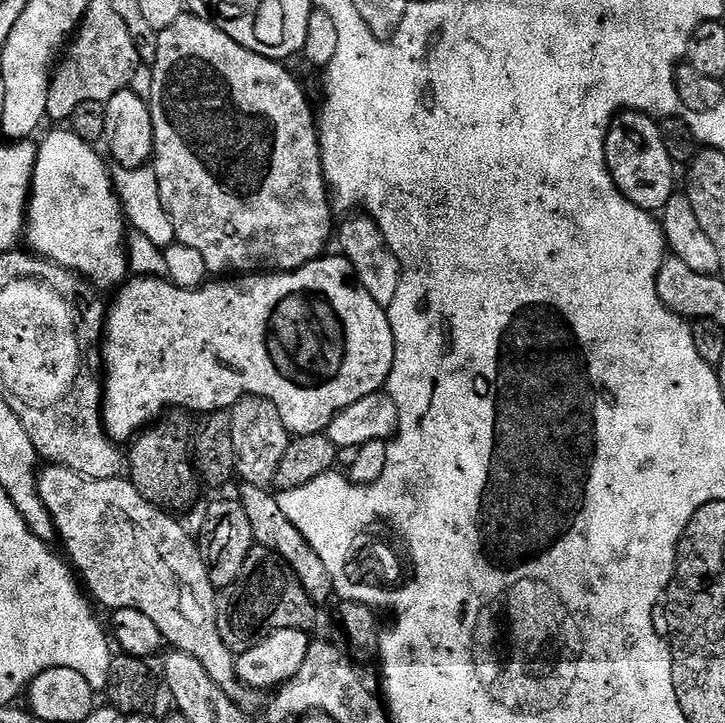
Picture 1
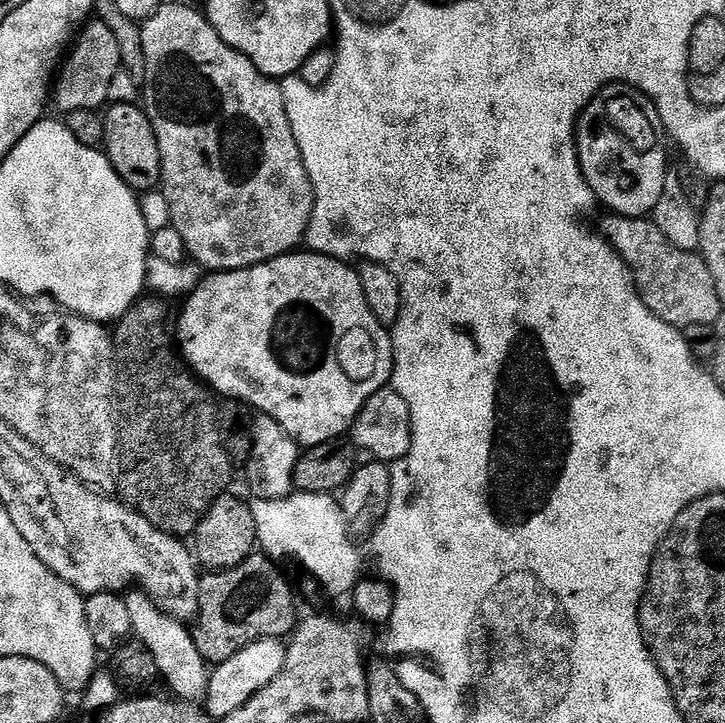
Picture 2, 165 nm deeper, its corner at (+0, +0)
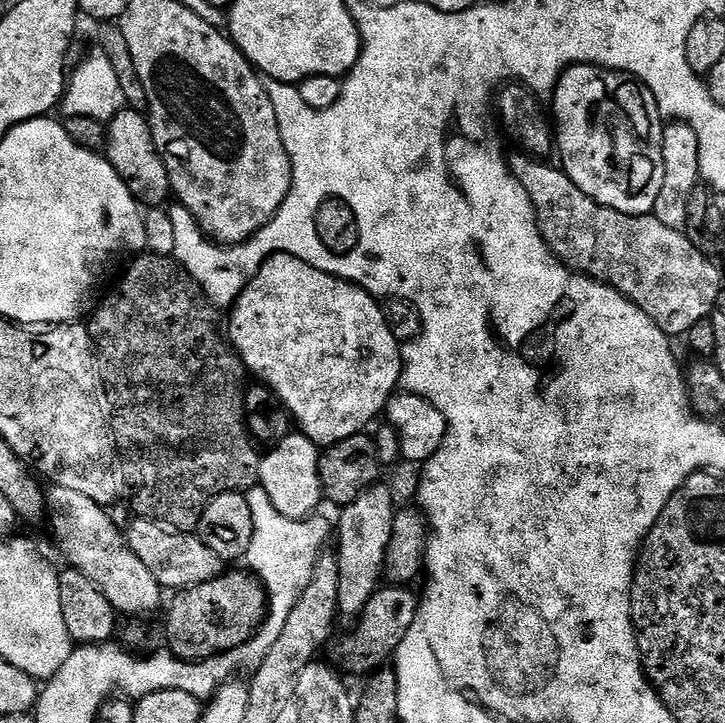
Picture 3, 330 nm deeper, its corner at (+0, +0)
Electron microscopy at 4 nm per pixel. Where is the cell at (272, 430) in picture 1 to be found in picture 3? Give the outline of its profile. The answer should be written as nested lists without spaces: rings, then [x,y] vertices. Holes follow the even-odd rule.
[[[290,434],[282,442],[269,447],[260,462],[259,487],[266,490],[266,498],[287,520],[307,520],[322,504],[320,491],[320,453],[321,449],[310,438]]]

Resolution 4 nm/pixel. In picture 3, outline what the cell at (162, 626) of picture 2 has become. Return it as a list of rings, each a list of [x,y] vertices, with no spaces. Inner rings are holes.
[[[57,484],[47,489],[46,504],[51,511],[52,508],[56,511],[52,516],[52,532],[61,554],[68,559],[67,563],[86,574],[86,578],[106,594],[106,602],[110,602],[117,613],[128,618],[144,618],[152,614],[148,612],[160,604],[160,583],[154,574],[150,574],[146,562],[128,548],[122,528],[108,517],[109,509],[94,502],[94,498],[86,498],[86,494],[78,494],[78,490],[66,490]]]

